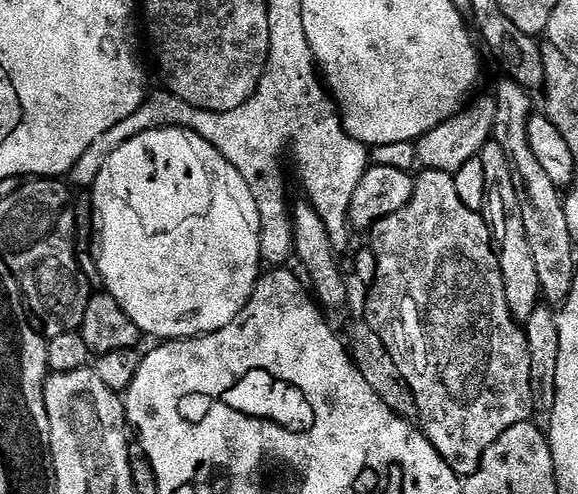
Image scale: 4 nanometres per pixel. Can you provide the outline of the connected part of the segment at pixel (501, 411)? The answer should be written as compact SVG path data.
M422 170L416 176L413 185L413 196L411 201L399 213L391 213L391 217L383 217L371 229L371 246L377 258L377 276L368 288L369 300L365 303L364 322L383 341L387 353L391 353L391 361L399 369L401 379L409 388L417 402L417 415L420 430L429 438L433 448L445 458L447 465L455 474L468 477L479 469L483 453L511 429L511 425L528 423L534 418L535 404L533 401L533 390L531 389L531 353L527 349L527 337L525 328L512 315L508 307L507 293L503 289L503 273L497 260L497 253L493 246L493 233L487 222L486 216L479 211L467 209L463 201L459 201L459 193L455 193L455 181L453 175L448 171Z

